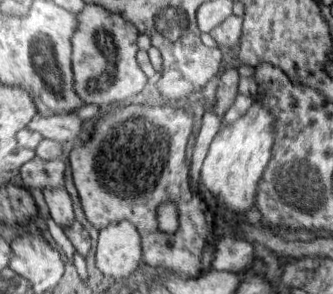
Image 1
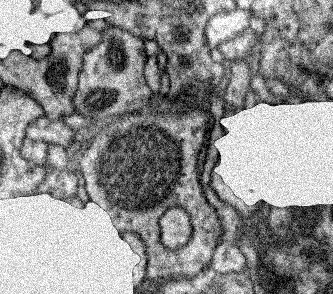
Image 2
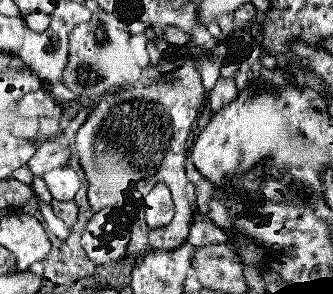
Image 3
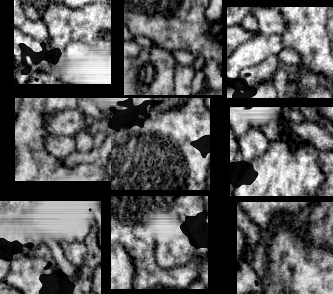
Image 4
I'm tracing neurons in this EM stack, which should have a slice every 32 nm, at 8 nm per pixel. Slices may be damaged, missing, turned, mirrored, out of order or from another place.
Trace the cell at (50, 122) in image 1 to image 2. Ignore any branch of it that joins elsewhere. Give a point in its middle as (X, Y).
(52, 133)

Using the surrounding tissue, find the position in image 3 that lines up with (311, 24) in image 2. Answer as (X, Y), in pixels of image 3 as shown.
(312, 4)

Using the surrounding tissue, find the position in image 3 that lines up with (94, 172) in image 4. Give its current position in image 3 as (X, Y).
(58, 150)

